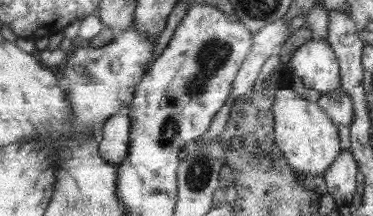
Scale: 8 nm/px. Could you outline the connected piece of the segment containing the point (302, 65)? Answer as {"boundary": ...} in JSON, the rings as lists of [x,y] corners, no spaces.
{"boundary":[[[309,40],[294,52],[289,66],[292,73],[303,80],[307,89],[313,89],[320,94],[325,94],[342,87],[340,59],[328,42]]]}

